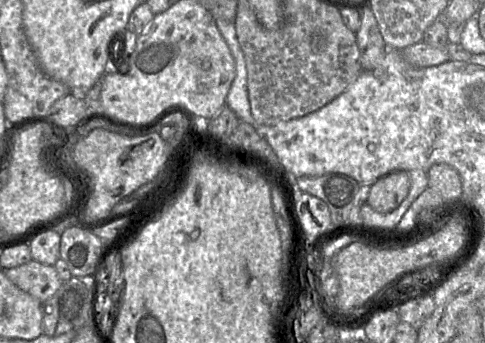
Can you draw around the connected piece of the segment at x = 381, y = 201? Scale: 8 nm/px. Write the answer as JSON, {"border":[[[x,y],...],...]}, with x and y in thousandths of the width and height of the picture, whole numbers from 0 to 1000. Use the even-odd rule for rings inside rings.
{"border":[[[843,499],[814,504],[784,522],[763,545],[755,592],[786,624],[816,612],[843,566]]]}

